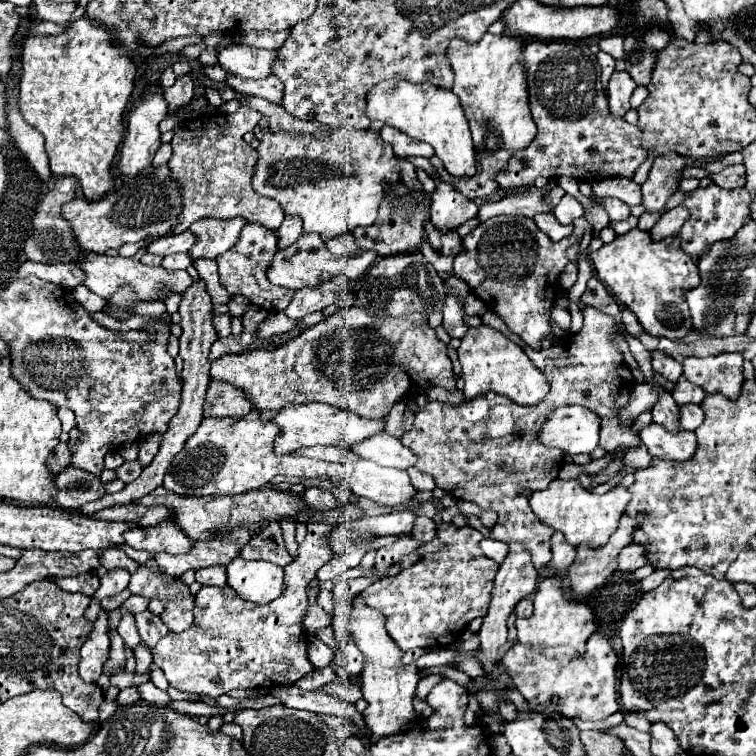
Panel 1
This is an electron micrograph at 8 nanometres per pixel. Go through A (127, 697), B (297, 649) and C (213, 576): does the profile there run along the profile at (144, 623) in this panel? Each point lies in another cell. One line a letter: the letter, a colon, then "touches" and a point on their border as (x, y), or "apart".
A: apart
B: touches (159, 640)
C: apart

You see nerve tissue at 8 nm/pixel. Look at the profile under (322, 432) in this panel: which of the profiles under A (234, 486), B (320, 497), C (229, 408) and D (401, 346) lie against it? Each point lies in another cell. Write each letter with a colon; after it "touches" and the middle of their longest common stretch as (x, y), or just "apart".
A: touches (275, 438)
B: apart
C: apart
D: touches (328, 404)

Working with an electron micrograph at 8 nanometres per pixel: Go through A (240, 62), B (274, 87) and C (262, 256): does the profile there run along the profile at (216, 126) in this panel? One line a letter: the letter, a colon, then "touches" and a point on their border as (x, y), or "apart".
A: apart
B: touches (246, 93)
C: touches (262, 226)

